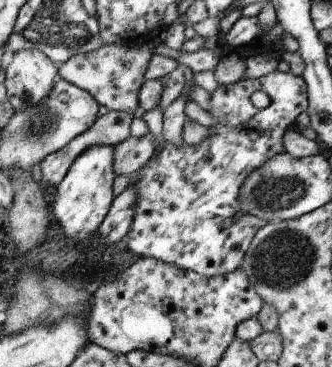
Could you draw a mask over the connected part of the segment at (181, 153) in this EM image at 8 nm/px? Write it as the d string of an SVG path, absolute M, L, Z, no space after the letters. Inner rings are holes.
M279 71L272 72L266 76L262 76L256 79L243 78L240 81L234 82L230 85L219 85L218 88L211 93L211 108L206 110L215 118L217 118L217 124L215 126L208 128L212 133L209 138L203 140L201 144L197 146L189 146L183 144L181 148L177 148L175 144L171 142L163 142L157 152L152 156L152 159L148 162L147 165L138 172L137 177L133 179L129 185L133 185L138 192L137 197L137 208L135 211L135 216L133 222L131 223L131 228L127 234L128 236L128 249L135 254L141 255L143 257L155 257L156 259L162 260L166 263L171 263L181 267L183 269L189 269L190 271L198 272L201 276L204 277L218 277L226 275L227 273L239 270L242 260L244 259L245 253L251 244L251 239L255 236L255 233L265 224L265 221L262 221L260 218L257 218L255 215L241 215L238 210L240 209L240 204L238 201L238 192L243 184L243 181L246 180L247 176L250 175L250 172L253 172L256 168L259 168L261 165L264 165L264 162L271 158L273 155L282 153L284 150L282 145L283 135L290 130L295 122L295 118L301 114L301 112L308 109L308 94L305 84L305 79L300 76L295 76L293 73L283 73ZM253 92L266 92L270 97L270 105L264 109L259 109L253 105L251 101L251 94Z

